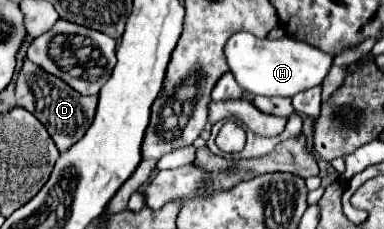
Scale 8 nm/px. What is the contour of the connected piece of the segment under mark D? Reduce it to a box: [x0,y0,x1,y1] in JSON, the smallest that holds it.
[16,58,98,152]

